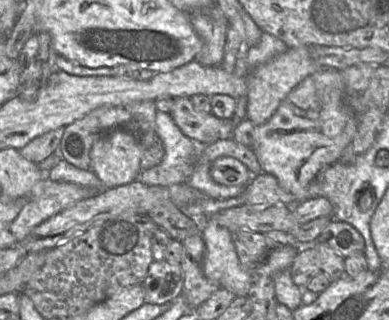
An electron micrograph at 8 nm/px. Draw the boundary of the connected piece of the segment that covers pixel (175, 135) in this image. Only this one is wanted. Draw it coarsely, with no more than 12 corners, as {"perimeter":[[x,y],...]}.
{"perimeter":[[157,111],[164,155],[137,181],[162,187],[185,183],[195,142],[169,113]]}

